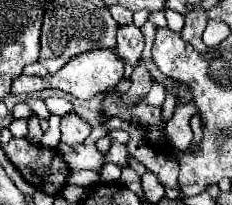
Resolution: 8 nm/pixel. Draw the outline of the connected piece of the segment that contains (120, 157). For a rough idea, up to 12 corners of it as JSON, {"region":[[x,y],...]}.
{"region":[[112,141],[106,163],[126,167],[126,147]]}

